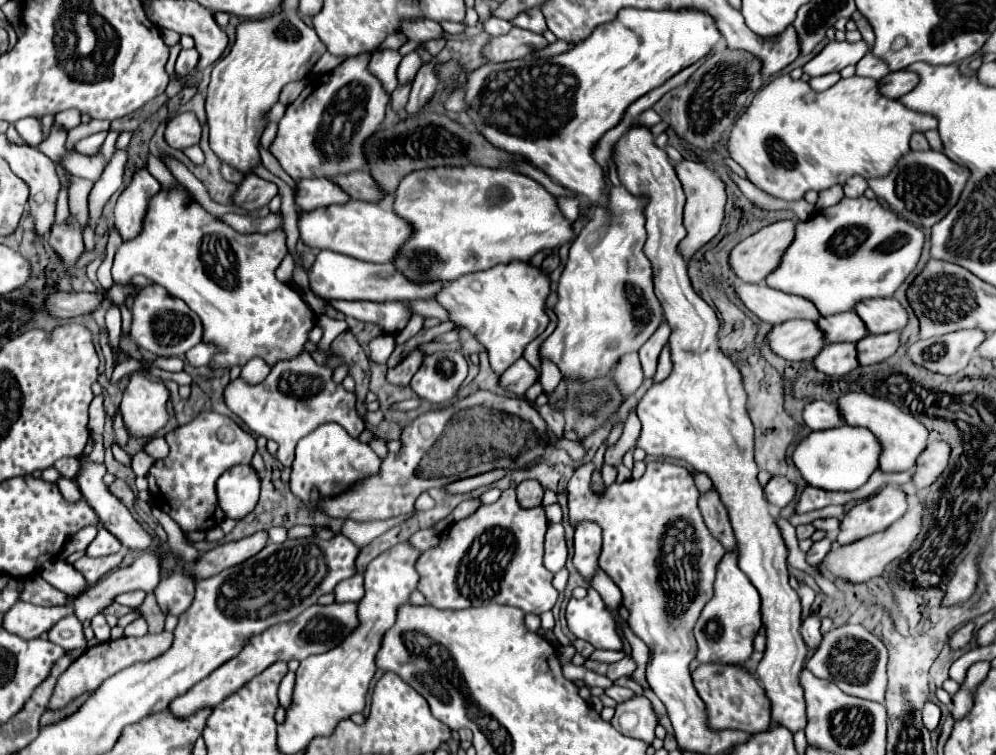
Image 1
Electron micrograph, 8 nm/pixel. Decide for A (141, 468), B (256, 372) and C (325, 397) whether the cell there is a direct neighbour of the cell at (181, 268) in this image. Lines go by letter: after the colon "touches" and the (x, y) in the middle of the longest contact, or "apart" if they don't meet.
A: apart
B: touches (258, 357)
C: touches (287, 358)

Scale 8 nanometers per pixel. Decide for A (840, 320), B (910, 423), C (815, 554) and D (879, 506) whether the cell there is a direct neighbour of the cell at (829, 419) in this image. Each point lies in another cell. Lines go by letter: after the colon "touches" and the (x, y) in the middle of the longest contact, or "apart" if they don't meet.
A: apart
B: touches (841, 411)
C: apart
D: apart

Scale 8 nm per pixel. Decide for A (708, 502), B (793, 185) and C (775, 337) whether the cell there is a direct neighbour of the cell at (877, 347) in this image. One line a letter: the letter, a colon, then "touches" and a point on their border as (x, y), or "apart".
A: apart
B: apart
C: apart

